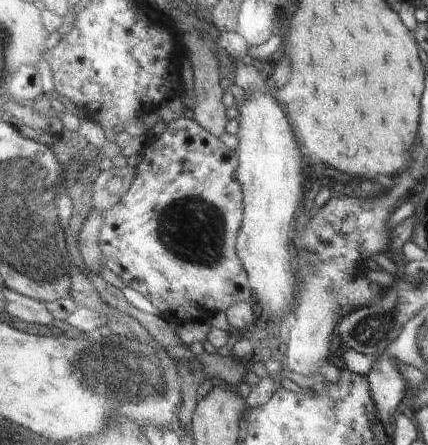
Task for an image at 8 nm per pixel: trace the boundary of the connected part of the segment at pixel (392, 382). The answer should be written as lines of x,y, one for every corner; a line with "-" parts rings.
382,356
369,375
373,399
384,424
394,419
400,403
406,401
406,379
398,369
399,364
397,358

